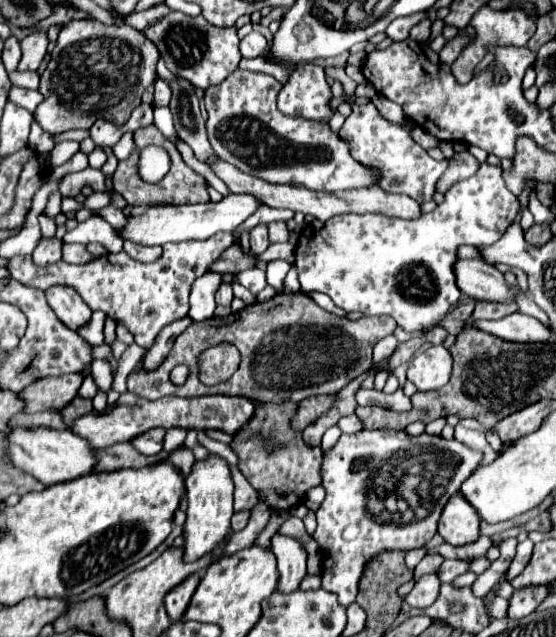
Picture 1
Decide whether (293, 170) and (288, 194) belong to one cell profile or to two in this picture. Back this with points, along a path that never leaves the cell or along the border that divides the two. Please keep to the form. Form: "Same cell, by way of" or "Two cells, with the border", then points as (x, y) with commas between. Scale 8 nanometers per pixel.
Two cells, with the border (219, 158), (222, 161), (231, 163), (244, 173), (249, 173), (254, 177), (259, 177), (273, 184), (295, 185), (299, 188), (329, 194), (371, 188)

